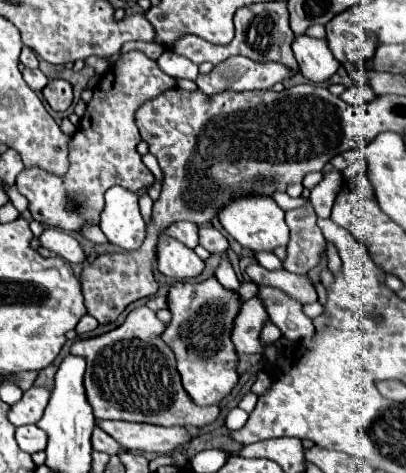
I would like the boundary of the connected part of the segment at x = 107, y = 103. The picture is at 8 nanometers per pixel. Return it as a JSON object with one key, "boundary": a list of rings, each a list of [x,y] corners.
{"boundary":[[[142,51],[120,55],[96,85],[86,113],[68,143],[70,169],[64,175],[54,175],[40,167],[28,167],[16,177],[16,187],[20,195],[28,199],[32,219],[64,231],[80,231],[84,225],[100,223],[104,193],[112,185],[120,185],[132,193],[148,189],[154,179],[136,149],[141,137],[134,123],[134,113],[148,99],[174,87],[176,79],[166,75],[158,63],[148,59]]]}

